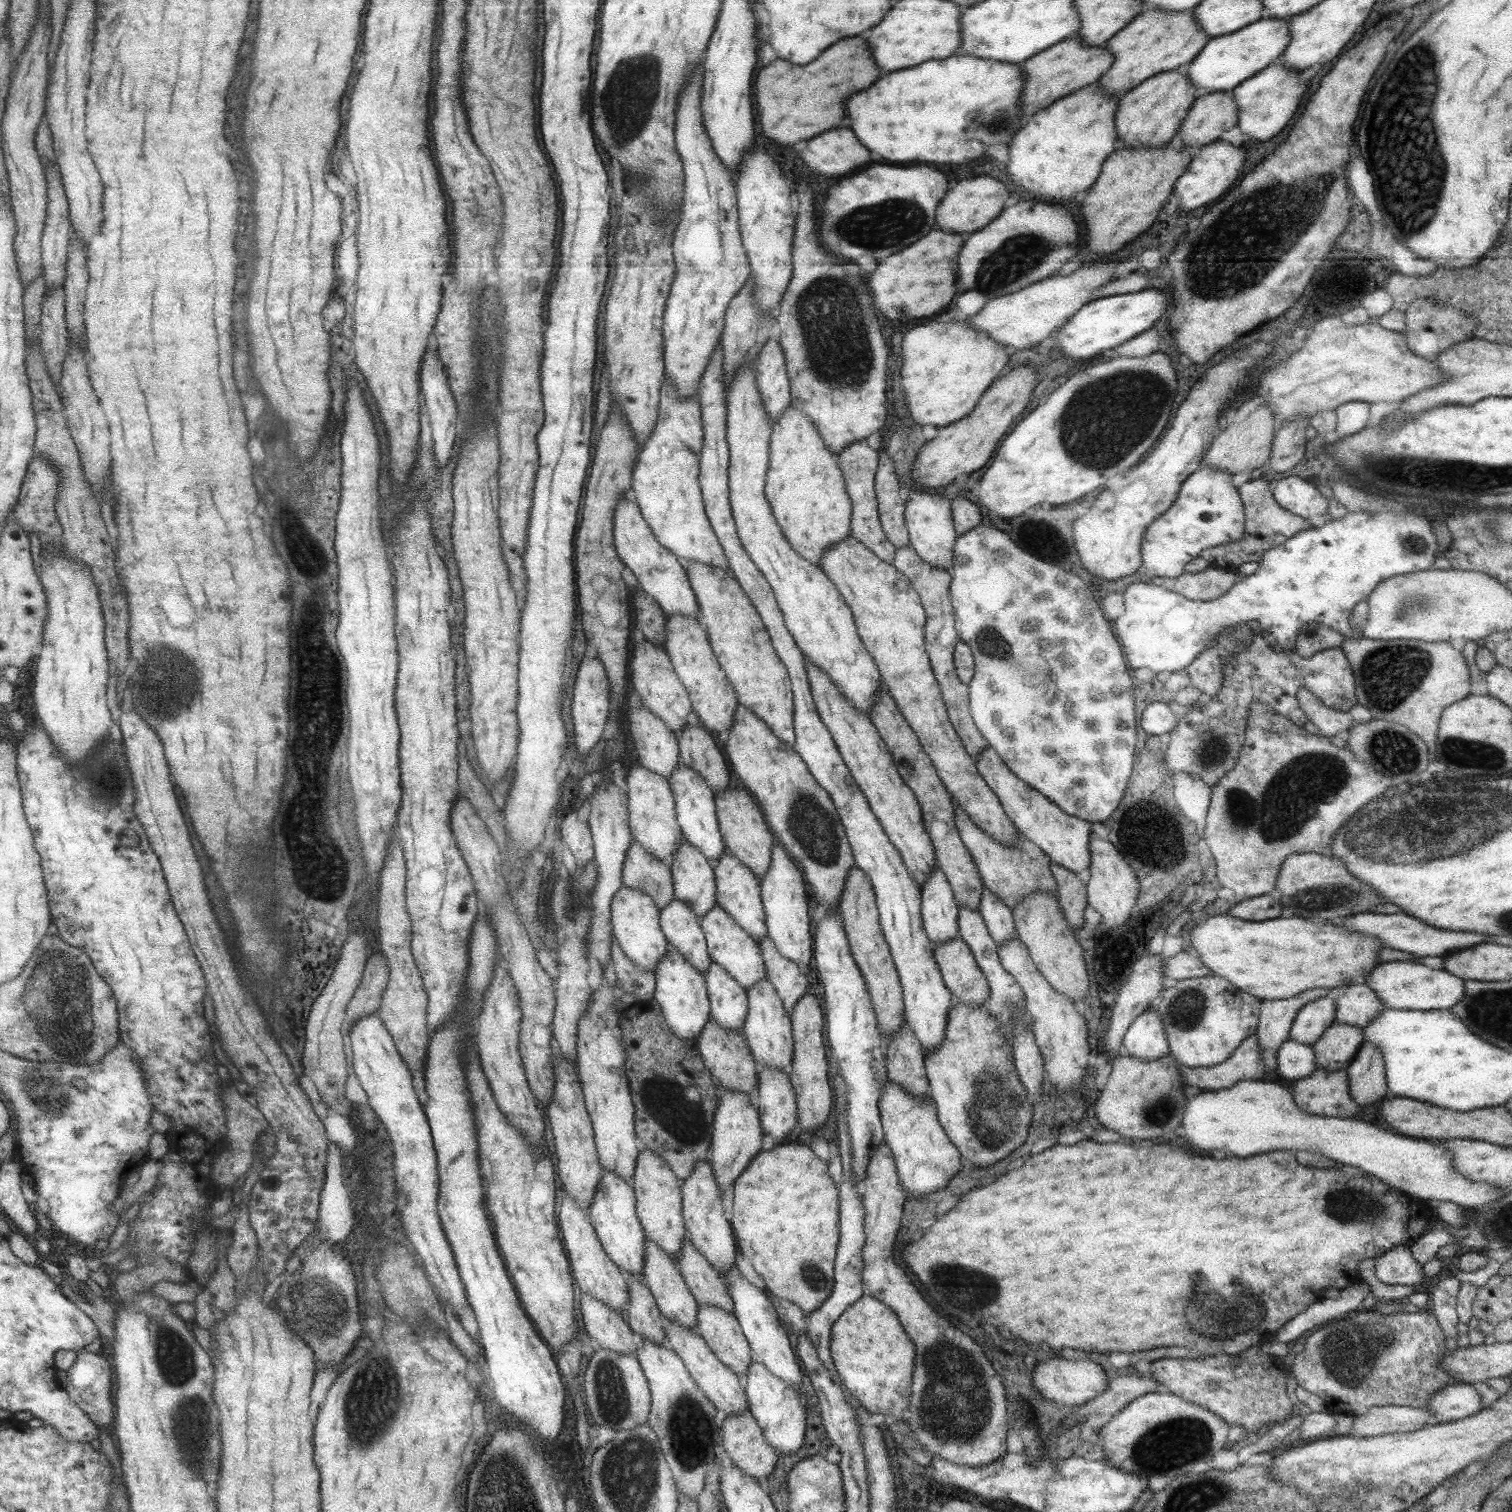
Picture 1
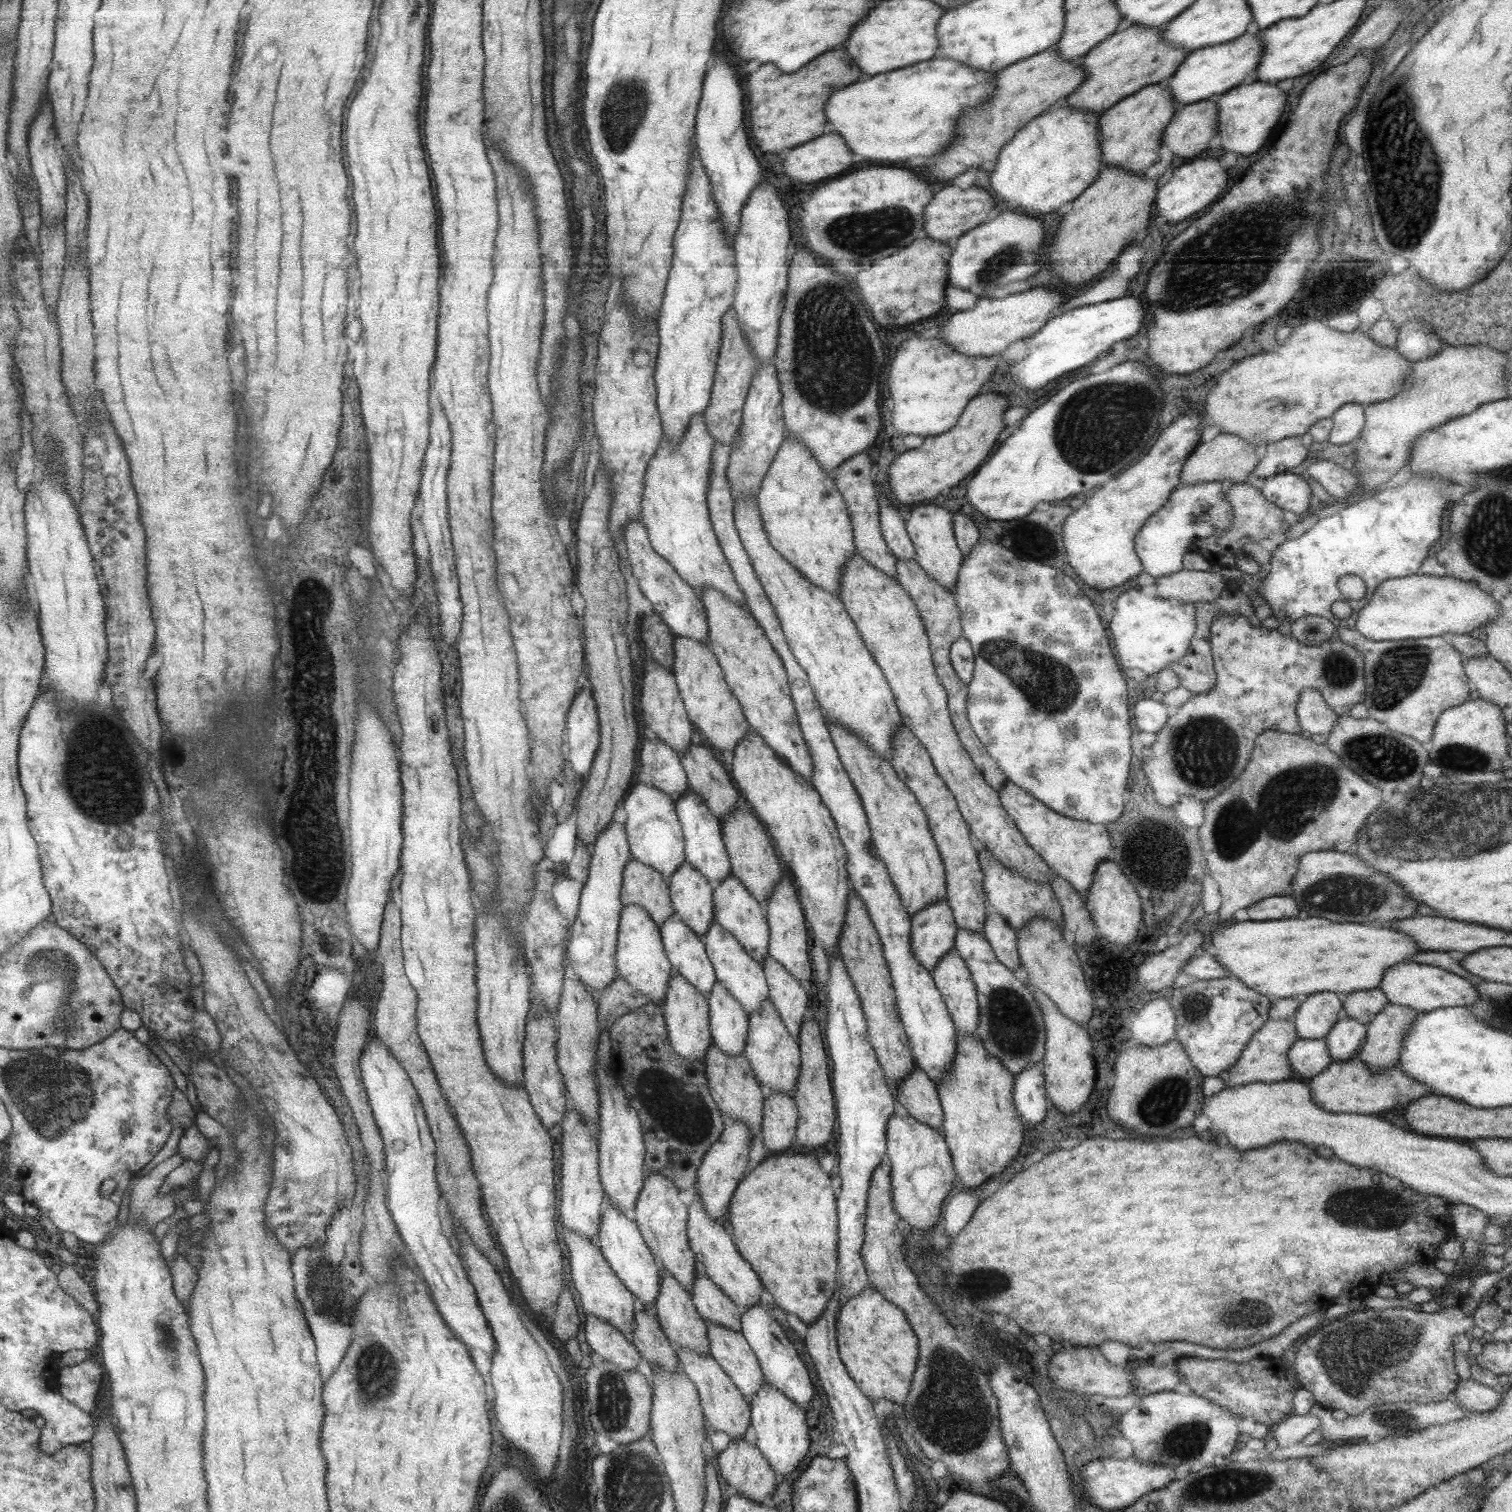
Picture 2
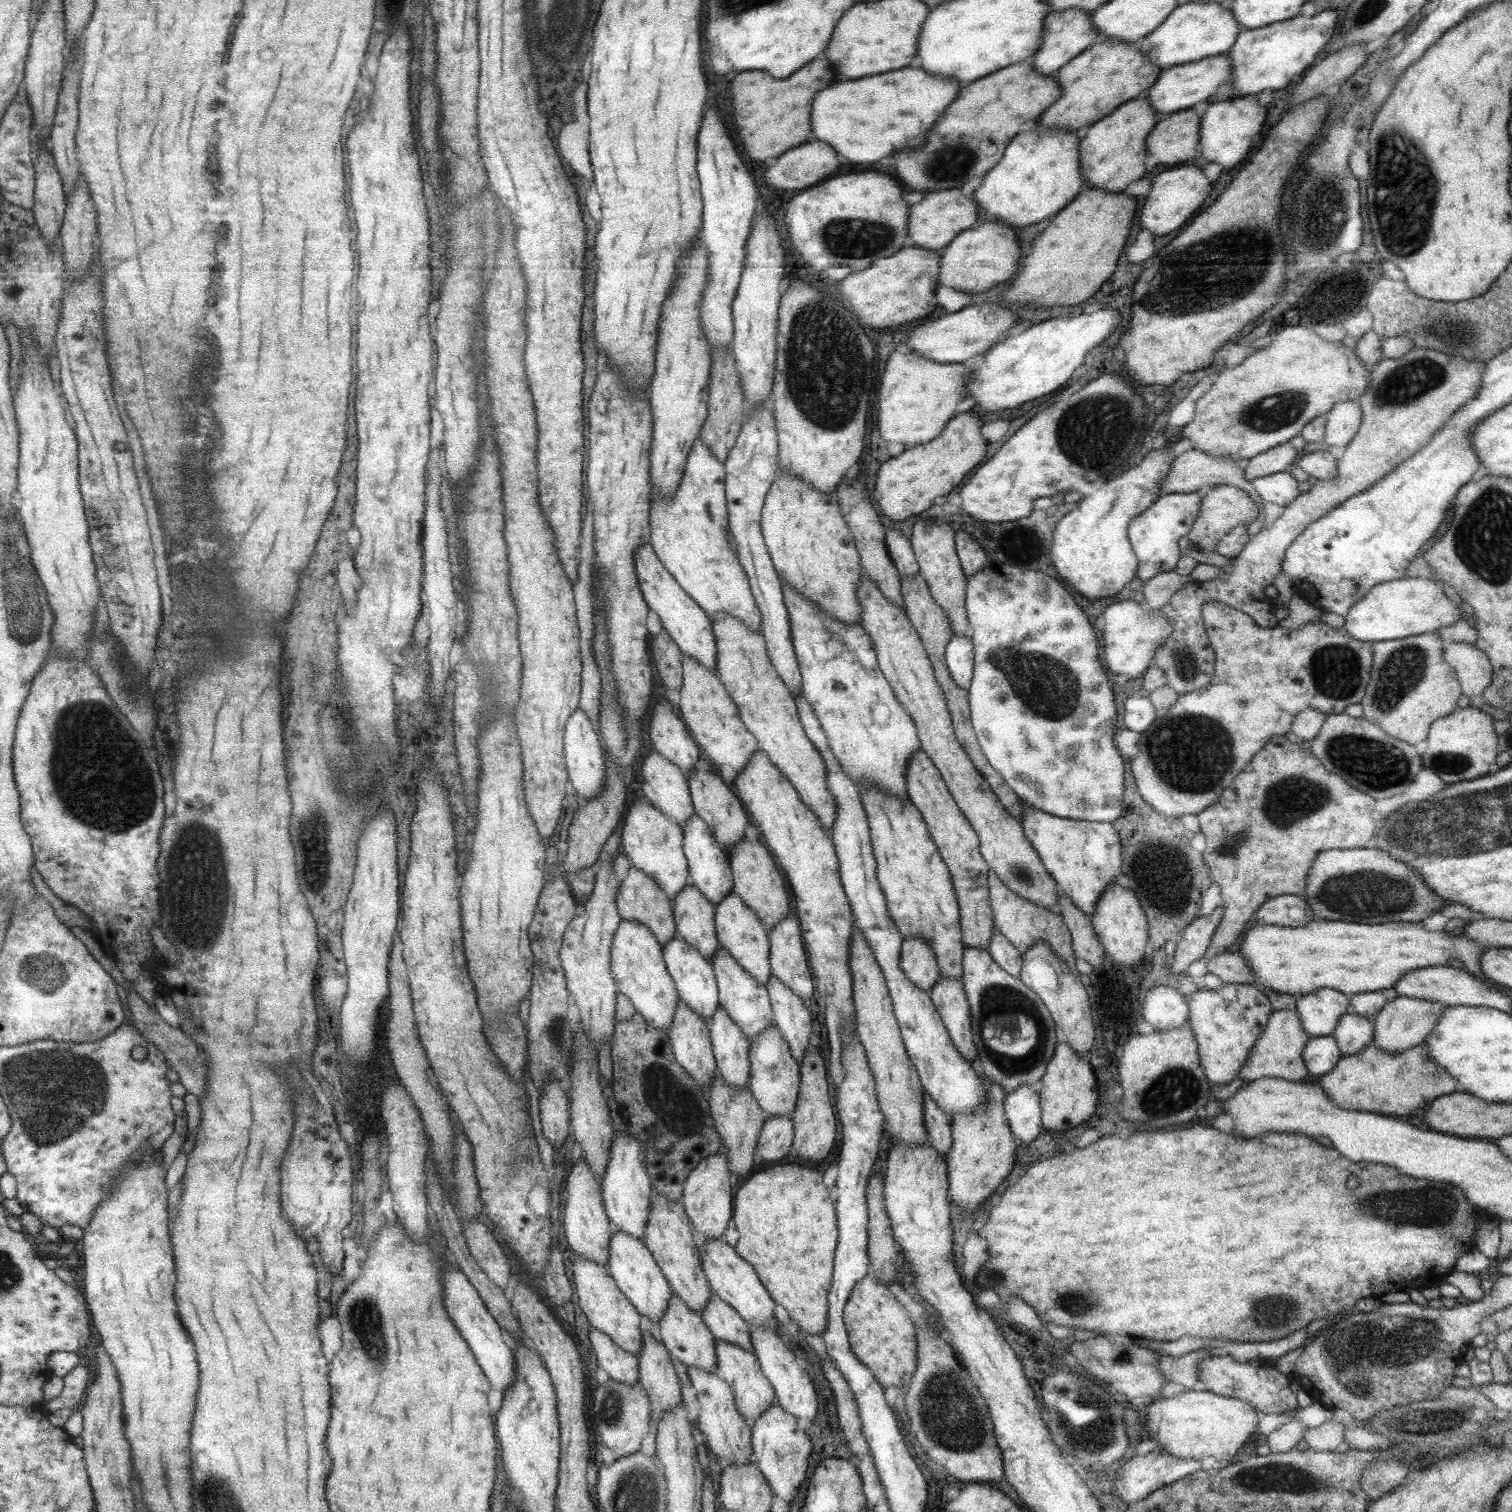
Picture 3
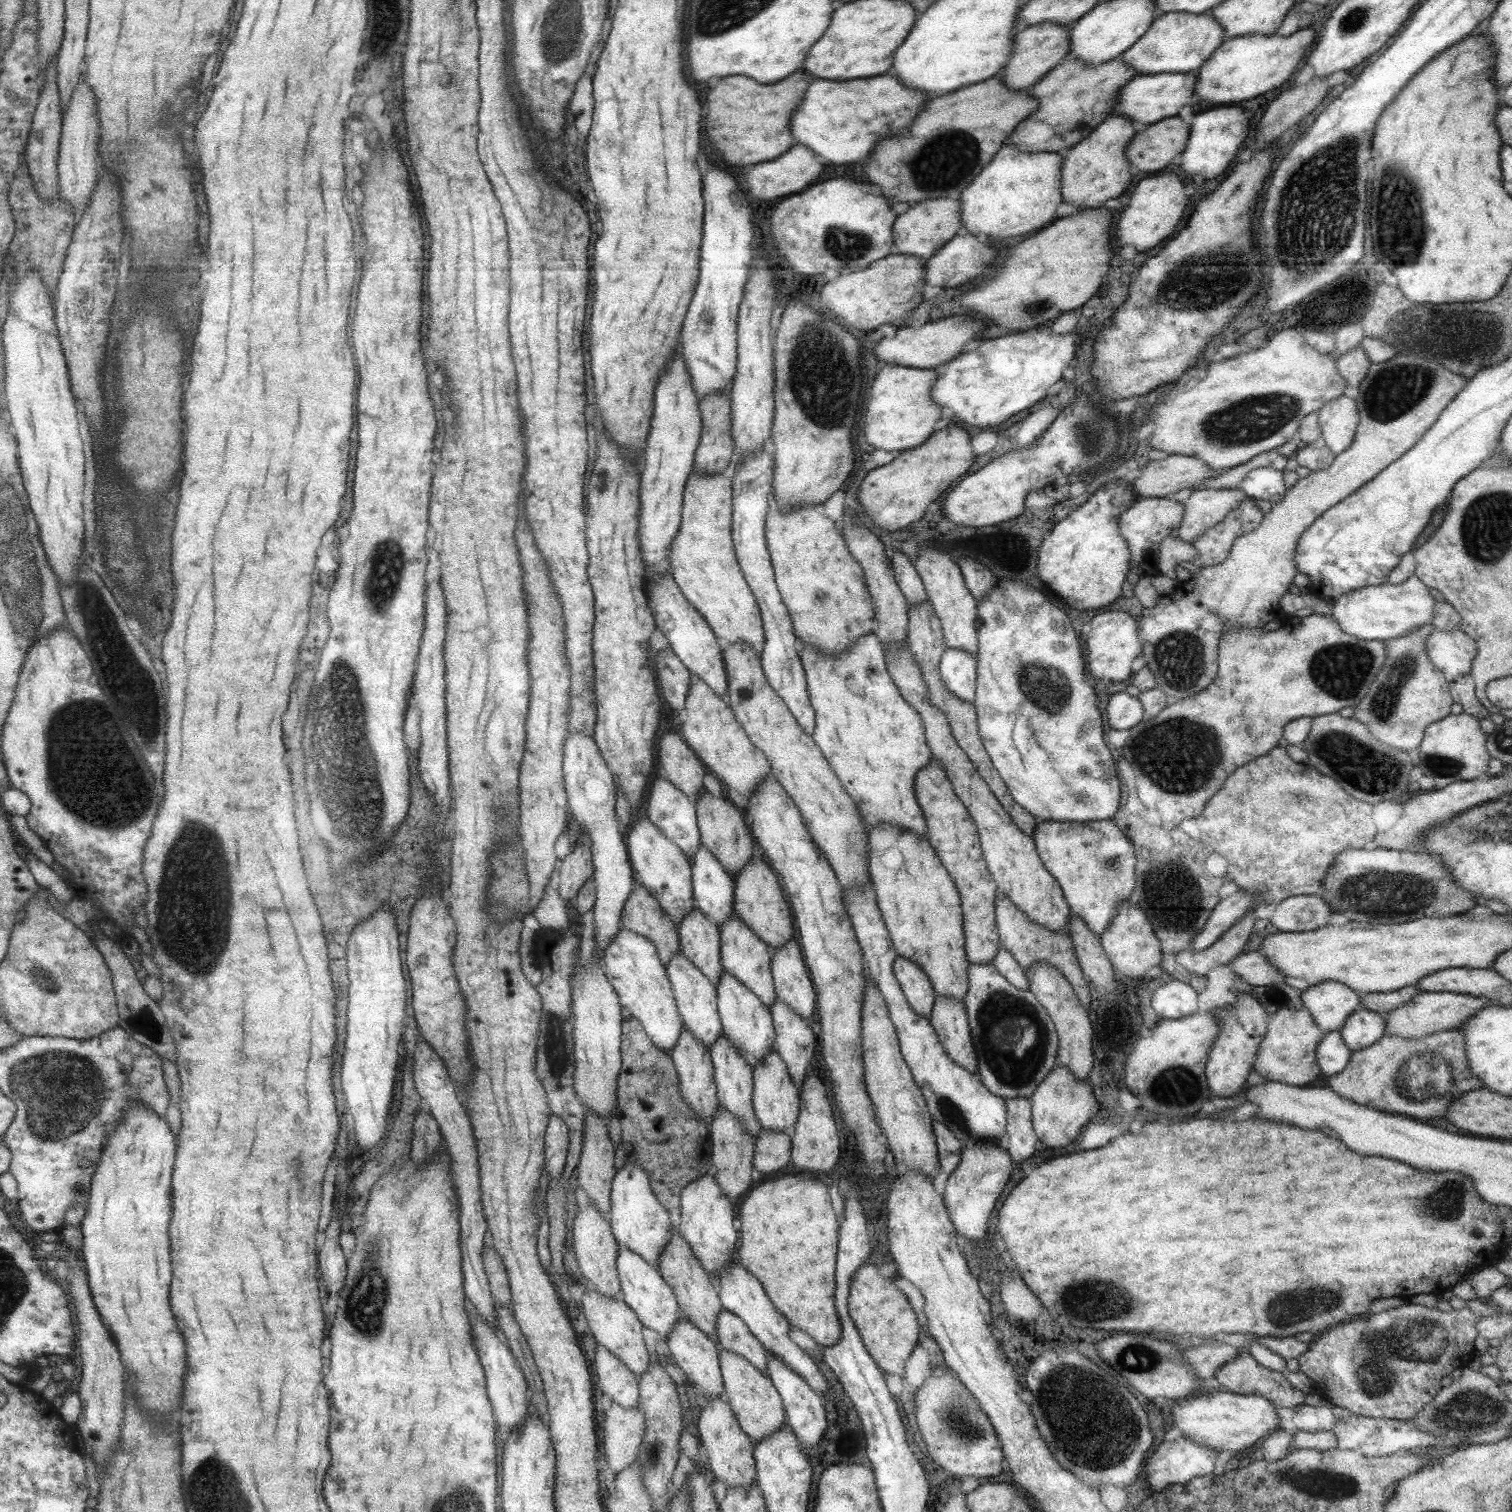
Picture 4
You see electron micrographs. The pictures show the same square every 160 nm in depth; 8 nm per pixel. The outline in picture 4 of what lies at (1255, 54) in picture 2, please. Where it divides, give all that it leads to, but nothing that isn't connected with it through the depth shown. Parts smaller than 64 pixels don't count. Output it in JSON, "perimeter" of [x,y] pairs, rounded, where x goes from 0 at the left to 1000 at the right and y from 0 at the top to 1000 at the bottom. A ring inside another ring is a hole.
{"perimeter":[[[791,48],[752,49],[745,56],[743,56],[738,62],[738,67],[736,69],[737,73],[735,75],[740,75],[747,77],[753,85],[763,82],[766,79],[777,77],[778,73],[784,69],[789,69],[792,67],[792,65],[790,63],[790,55]]]}

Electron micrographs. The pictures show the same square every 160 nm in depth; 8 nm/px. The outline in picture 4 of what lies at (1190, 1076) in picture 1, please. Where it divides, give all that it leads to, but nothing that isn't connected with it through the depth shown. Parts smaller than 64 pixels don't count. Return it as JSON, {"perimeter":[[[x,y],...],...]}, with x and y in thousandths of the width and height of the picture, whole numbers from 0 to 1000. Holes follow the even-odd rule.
{"perimeter":[[[847,667],[839,672],[837,682],[831,692],[829,702],[829,708],[835,712],[837,715],[845,715],[862,719],[872,712],[872,706],[870,698],[870,692],[875,683],[868,676],[866,669]]]}

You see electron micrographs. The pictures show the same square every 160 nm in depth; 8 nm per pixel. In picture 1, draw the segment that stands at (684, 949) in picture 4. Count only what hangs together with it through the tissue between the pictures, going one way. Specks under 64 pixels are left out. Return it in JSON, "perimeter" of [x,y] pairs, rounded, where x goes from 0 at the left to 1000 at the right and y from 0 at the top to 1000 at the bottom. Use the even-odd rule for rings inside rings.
{"perimeter":[[[452,555],[448,563],[445,563],[443,576],[444,579],[444,585],[446,593],[455,597],[456,601],[460,603],[462,607],[466,606],[470,601],[474,597],[474,585],[472,584],[472,575],[466,565],[461,563],[461,561],[454,557]]]}

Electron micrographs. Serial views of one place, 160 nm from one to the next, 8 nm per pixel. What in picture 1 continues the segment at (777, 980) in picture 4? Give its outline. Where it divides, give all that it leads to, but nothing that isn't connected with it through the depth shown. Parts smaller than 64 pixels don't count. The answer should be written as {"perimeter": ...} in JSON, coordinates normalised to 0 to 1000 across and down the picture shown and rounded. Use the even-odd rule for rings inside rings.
{"perimeter":[[[513,554],[510,561],[509,574],[503,581],[503,595],[505,599],[507,619],[511,622],[514,630],[528,638],[531,642],[538,632],[536,626],[536,608],[535,608],[535,594],[530,577]]]}

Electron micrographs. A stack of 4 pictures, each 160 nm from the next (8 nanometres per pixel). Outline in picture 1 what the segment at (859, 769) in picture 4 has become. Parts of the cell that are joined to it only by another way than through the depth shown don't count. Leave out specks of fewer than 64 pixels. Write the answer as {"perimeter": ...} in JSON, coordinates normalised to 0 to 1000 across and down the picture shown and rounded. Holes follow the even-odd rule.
{"perimeter":[[[499,241],[491,242],[481,254],[480,263],[480,292],[481,294],[481,330],[490,361],[511,391],[519,413],[532,436],[546,444],[550,452],[568,470],[573,473],[585,453],[581,442],[566,417],[558,396],[538,372],[524,364],[512,343],[505,326],[509,306],[511,278],[507,274],[500,255]]]}

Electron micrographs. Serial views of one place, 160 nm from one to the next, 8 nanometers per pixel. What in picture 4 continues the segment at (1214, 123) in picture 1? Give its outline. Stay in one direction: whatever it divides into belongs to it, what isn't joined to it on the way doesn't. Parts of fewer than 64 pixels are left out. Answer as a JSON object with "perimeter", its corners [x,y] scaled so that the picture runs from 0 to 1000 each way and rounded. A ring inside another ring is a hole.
{"perimeter":[[[779,76],[772,77],[763,82],[753,84],[749,91],[745,95],[743,103],[749,108],[749,114],[765,114],[769,110],[772,110],[773,107],[781,102],[785,95],[786,90],[786,84],[782,81]]]}

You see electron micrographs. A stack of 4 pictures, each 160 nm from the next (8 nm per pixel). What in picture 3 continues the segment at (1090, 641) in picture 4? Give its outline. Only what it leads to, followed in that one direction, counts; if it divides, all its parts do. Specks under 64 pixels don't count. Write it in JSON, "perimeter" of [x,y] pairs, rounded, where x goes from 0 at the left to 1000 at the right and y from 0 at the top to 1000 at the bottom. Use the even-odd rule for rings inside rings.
{"perimeter":[[[747,397],[737,398],[731,402],[731,413],[728,416],[728,426],[731,431],[728,431],[728,437],[734,447],[744,447],[744,448],[754,448],[759,443],[764,429],[776,418],[776,413],[771,407],[767,407],[764,404],[757,404],[754,399]]]}

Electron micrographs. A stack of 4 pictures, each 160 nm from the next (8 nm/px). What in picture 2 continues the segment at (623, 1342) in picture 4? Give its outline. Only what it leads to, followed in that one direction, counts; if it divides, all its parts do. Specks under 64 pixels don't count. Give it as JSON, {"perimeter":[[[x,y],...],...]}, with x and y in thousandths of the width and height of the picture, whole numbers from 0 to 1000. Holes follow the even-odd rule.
{"perimeter":[[[373,812],[372,820],[376,829],[378,846],[383,856],[383,861],[384,861],[386,869],[400,873],[400,875],[408,878],[408,881],[411,881],[417,887],[419,878],[419,861],[420,861],[420,857],[417,856],[416,853],[411,849],[400,835],[397,827],[389,819]]]}

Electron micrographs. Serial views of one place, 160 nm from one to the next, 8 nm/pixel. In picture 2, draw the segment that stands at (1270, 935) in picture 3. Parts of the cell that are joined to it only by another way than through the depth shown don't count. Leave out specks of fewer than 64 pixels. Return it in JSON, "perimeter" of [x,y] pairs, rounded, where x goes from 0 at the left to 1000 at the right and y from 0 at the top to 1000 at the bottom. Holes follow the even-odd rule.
{"perimeter":[[[866,606],[866,607],[862,607],[862,608],[860,608],[860,607],[850,607],[850,608],[837,608],[837,610],[827,608],[818,610],[815,608],[815,611],[808,612],[808,614],[805,614],[805,615],[801,618],[800,626],[804,627],[803,633],[805,634],[805,636],[806,636],[809,640],[811,640],[814,646],[819,647],[825,653],[828,653],[830,656],[833,656],[835,659],[841,659],[841,661],[854,660],[854,659],[856,659],[856,657],[868,658],[870,656],[882,656],[888,659],[895,655],[911,654],[916,640],[925,638],[925,636],[931,636],[935,630],[941,629],[937,628],[936,624],[935,624],[929,618],[921,616],[921,615],[919,615],[919,614],[905,614],[905,612],[900,612],[900,611],[883,611],[883,610],[879,610],[879,608],[870,607],[870,606]]]}

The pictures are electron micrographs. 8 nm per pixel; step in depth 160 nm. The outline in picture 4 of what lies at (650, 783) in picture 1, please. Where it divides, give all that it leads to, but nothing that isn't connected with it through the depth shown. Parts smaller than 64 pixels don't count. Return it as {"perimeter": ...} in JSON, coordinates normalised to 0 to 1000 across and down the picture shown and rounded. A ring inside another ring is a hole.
{"perimeter":[[[427,540],[415,546],[413,549],[413,557],[414,558],[416,570],[418,573],[418,580],[420,583],[423,583],[426,587],[427,587],[428,590],[429,590],[431,593],[433,593],[433,594],[435,595],[435,599],[438,601],[439,604],[447,612],[448,615],[448,611],[450,610],[452,607],[453,607],[453,604],[456,604],[456,603],[458,603],[458,601],[460,600],[458,593],[457,571],[455,569],[455,567],[452,565],[452,563],[450,563],[450,562],[449,562],[449,561],[448,561],[445,557],[441,556],[441,554],[436,549],[436,547],[434,547],[431,543],[427,541]]]}

